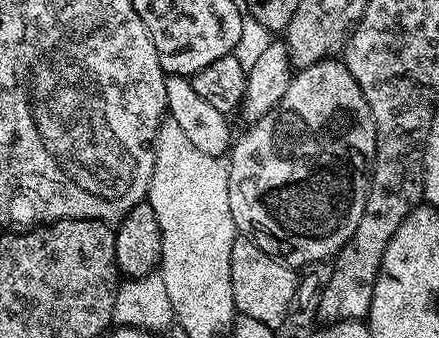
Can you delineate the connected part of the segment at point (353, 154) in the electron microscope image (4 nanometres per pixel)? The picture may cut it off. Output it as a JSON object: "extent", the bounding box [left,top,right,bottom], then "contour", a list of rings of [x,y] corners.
{"extent":[226,58,376,269],"contour":[[[339,58],[323,59],[309,67],[301,67],[293,74],[286,93],[282,93],[282,101],[270,109],[257,123],[245,126],[245,131],[235,136],[226,159],[228,169],[228,188],[230,189],[230,217],[234,217],[234,225],[241,236],[252,239],[266,253],[270,253],[280,262],[293,269],[301,269],[312,262],[331,260],[350,241],[354,229],[358,229],[358,221],[362,221],[362,209],[368,196],[368,181],[372,174],[372,162],[376,159],[376,130],[374,117],[370,113],[370,105],[366,105],[366,97],[354,81],[350,69]]]}

